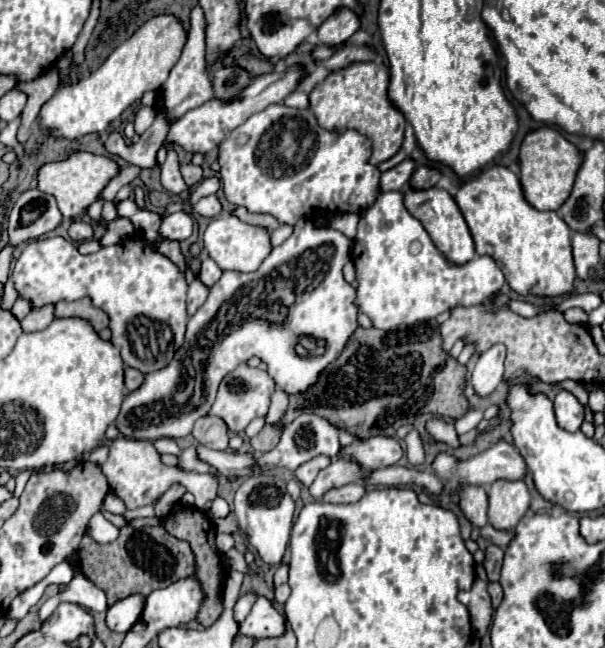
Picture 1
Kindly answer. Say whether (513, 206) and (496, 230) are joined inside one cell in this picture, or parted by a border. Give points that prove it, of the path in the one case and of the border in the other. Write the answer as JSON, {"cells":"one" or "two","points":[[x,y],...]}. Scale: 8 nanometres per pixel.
{"cells":"one","points":[[499,219]]}

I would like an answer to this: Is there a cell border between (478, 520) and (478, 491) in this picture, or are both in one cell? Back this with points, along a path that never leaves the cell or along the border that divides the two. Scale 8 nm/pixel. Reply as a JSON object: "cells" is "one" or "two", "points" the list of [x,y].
{"cells":"one","points":[[481,506]]}

